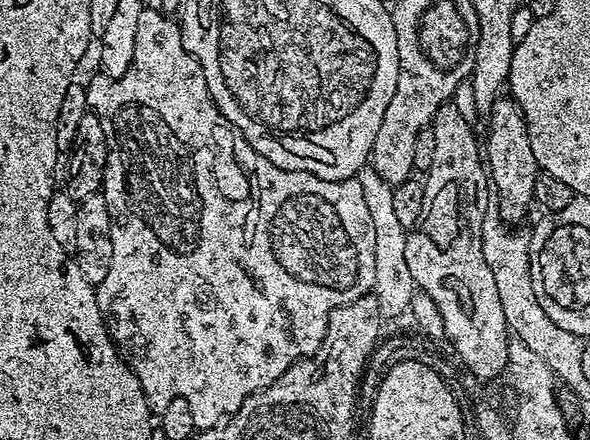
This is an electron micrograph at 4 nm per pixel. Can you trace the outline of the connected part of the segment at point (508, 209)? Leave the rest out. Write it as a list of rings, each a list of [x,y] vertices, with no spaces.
[[[500,96],[489,112],[491,128],[485,140],[485,162],[489,167],[489,178],[497,195],[499,210],[507,220],[513,222],[523,217],[533,206],[535,181],[540,174],[539,165],[533,156],[533,144],[527,131],[527,120],[523,109],[510,96]]]

